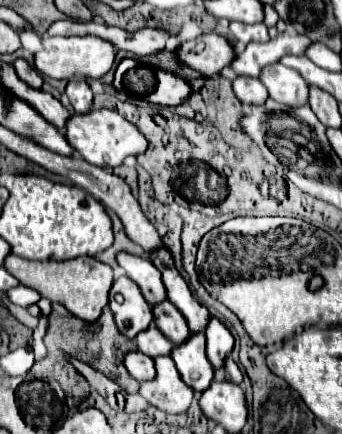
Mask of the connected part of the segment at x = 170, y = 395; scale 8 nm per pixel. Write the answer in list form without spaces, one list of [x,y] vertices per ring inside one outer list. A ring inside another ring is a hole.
[[[156,357],[156,379],[144,381],[140,385],[140,395],[156,409],[166,413],[186,413],[194,391],[180,381],[180,373],[176,371],[176,365],[172,357]]]

